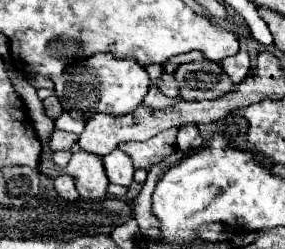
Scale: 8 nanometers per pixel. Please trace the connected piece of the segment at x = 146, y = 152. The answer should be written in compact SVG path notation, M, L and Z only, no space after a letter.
M171 127L143 143L139 143L139 141L121 143L119 149L125 151L133 159L135 169L149 169L151 165L163 161L165 157L169 157L177 151L175 137L177 137L177 127Z

